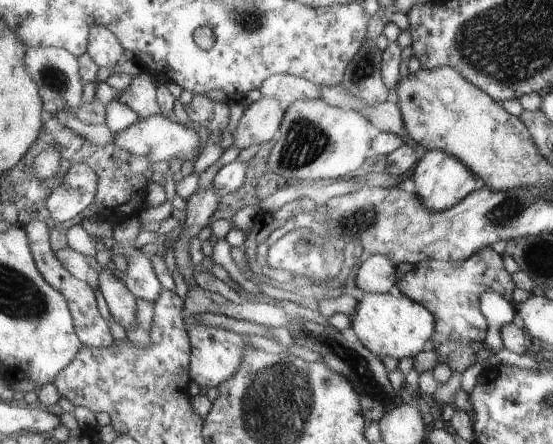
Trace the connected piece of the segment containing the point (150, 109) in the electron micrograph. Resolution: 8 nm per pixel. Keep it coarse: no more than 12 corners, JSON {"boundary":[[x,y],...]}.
{"boundary":[[141,72],[118,100],[141,118],[166,115],[152,76]]}

